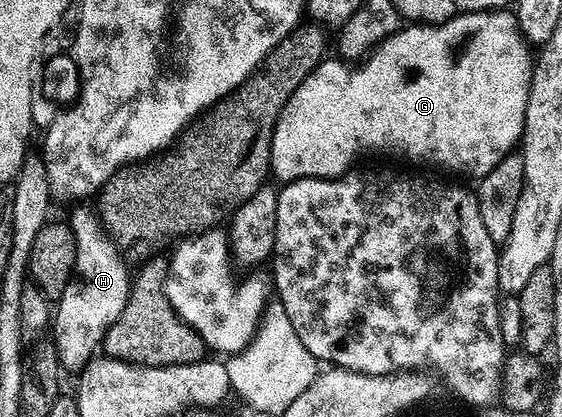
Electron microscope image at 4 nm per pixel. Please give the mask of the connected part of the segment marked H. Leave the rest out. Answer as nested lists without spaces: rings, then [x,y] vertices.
[[[85,203],[78,204],[74,208],[77,210],[67,217],[77,240],[75,276],[61,293],[51,317],[51,345],[57,349],[60,368],[65,371],[84,370],[94,360],[95,354],[102,348],[105,332],[115,319],[119,319],[123,307],[127,307],[131,284],[131,271],[129,273],[128,267],[121,262],[121,253],[117,250],[120,248],[107,236],[100,216],[87,206]]]

